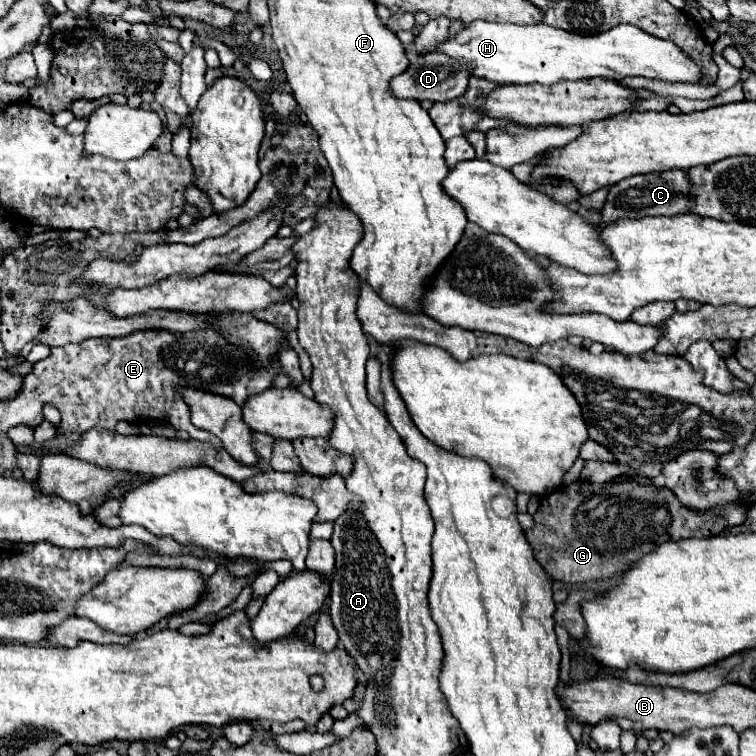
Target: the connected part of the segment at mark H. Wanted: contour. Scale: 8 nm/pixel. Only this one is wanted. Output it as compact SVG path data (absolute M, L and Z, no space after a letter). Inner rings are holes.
M476 20L472 26L462 28L456 38L448 38L440 44L438 50L470 64L474 68L474 76L496 84L556 84L562 80L584 80L596 76L612 80L644 76L682 84L702 82L700 66L674 42L654 38L630 24L620 24L594 36L580 36L546 24L518 26Z

